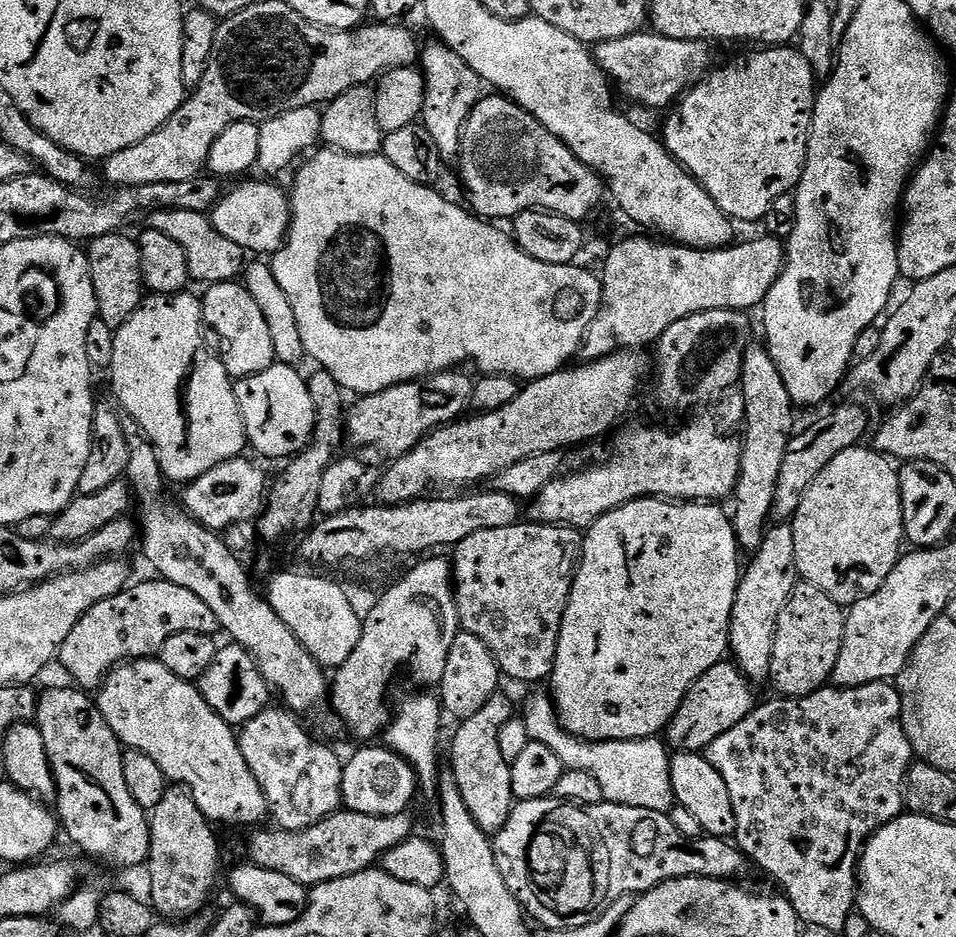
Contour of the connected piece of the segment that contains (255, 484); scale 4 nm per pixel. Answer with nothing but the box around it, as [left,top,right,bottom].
[182,458,266,533]

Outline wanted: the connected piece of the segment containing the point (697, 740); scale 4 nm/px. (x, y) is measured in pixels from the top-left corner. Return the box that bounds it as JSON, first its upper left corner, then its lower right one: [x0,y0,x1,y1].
[666,662,754,753]

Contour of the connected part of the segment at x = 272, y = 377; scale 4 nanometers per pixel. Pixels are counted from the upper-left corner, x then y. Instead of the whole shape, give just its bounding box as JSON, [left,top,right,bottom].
[234,362,316,461]

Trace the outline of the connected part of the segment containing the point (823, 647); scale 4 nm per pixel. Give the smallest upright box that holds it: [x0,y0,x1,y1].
[770,583,845,697]

